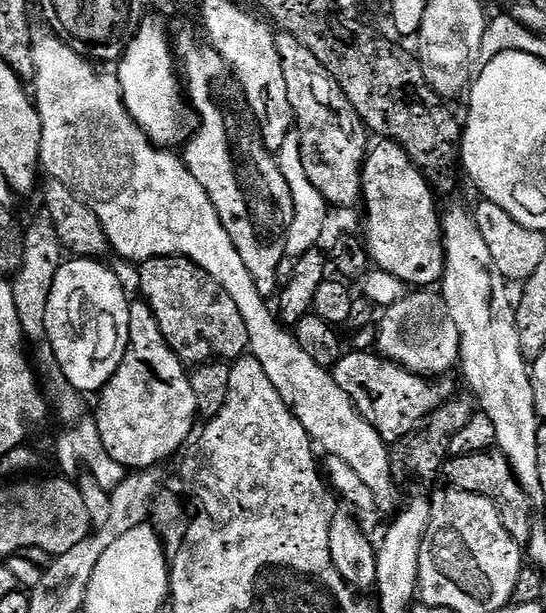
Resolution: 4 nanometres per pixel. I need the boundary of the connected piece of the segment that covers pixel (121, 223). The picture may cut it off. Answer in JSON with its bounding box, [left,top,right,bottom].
[34,36,392,498]

